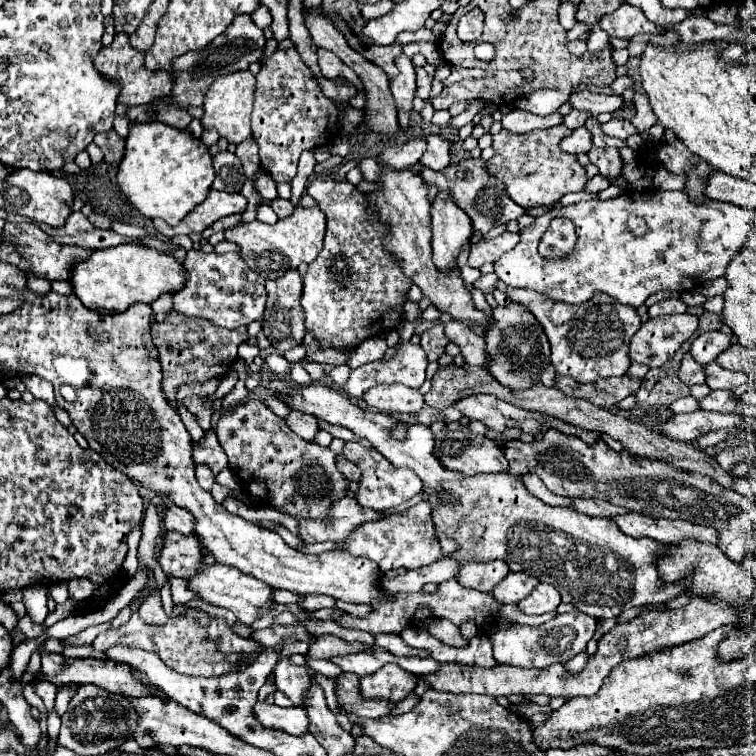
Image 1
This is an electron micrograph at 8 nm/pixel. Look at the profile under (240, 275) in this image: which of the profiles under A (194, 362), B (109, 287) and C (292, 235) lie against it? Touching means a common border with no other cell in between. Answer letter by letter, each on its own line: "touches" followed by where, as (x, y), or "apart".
A: touches (207, 320)
B: touches (185, 280)
C: touches (250, 267)

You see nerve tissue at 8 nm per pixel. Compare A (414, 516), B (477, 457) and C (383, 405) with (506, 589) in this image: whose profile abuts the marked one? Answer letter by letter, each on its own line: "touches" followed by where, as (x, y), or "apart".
A: apart
B: apart
C: apart

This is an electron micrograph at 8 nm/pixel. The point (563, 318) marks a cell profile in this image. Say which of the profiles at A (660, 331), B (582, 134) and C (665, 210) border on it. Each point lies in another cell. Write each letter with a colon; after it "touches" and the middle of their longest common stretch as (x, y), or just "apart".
A: touches (629, 342)
B: apart
C: touches (543, 294)

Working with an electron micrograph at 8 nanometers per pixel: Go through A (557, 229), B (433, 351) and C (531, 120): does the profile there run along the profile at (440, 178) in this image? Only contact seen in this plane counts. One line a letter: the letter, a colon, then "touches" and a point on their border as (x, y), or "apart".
A: apart
B: apart
C: apart

